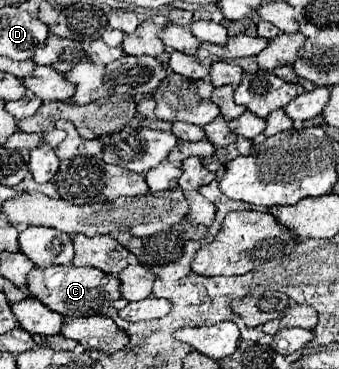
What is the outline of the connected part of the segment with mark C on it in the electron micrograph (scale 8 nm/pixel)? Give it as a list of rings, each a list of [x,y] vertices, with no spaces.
[[[53,265],[47,269],[35,269],[29,273],[27,289],[31,295],[39,297],[47,307],[67,317],[89,317],[99,315],[109,309],[109,305],[121,299],[121,281],[117,275],[105,273],[95,267],[75,267],[75,265]]]

